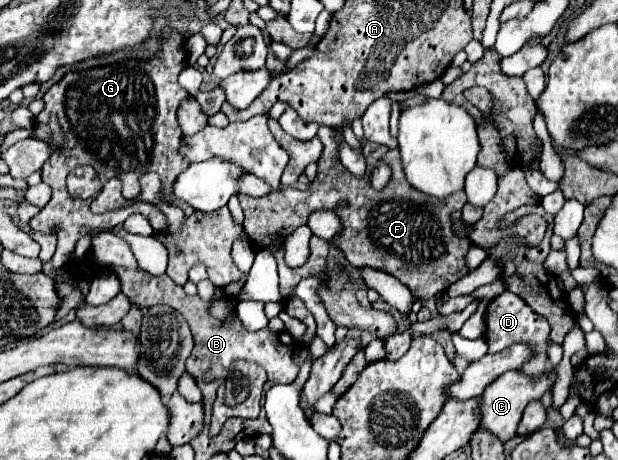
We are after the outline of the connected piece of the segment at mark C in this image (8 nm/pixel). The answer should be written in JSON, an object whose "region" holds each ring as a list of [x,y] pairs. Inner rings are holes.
{"region":[[[517,371],[503,373],[479,397],[479,415],[481,415],[479,417],[479,429],[487,429],[501,443],[511,441],[515,437],[515,429],[517,429],[517,425],[519,425],[519,421],[523,417],[525,405],[531,399],[541,399],[543,393],[553,387],[553,383],[555,383],[555,375],[547,375],[547,373],[539,381],[531,381],[529,377],[525,377],[523,373],[517,373]]]}

